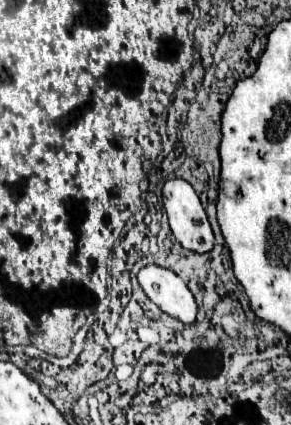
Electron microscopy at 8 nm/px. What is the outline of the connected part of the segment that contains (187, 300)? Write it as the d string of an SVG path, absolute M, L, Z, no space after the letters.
M147 265L137 275L145 295L169 317L191 325L197 321L197 303L187 285L169 269Z

